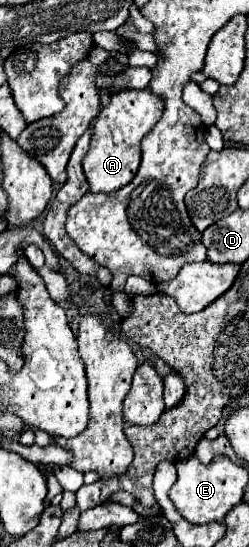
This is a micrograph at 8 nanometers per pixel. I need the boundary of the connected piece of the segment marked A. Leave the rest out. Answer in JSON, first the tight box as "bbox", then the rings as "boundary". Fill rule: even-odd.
{"bbox":[82,89,164,193],"boundary":[[[150,89],[120,91],[112,95],[110,103],[100,111],[100,115],[94,121],[90,151],[82,161],[84,175],[88,179],[92,193],[112,193],[134,179],[142,161],[140,155],[142,137],[148,135],[150,129],[158,123],[162,111],[164,111],[164,99],[154,95]]]}

